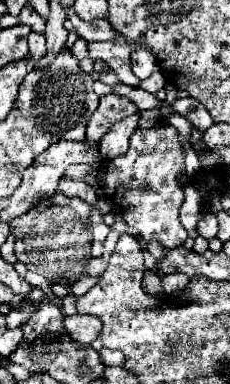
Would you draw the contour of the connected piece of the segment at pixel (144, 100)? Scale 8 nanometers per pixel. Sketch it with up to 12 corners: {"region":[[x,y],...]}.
{"region":[[119,83],[113,93],[135,101],[141,111],[157,107],[151,93]]}

